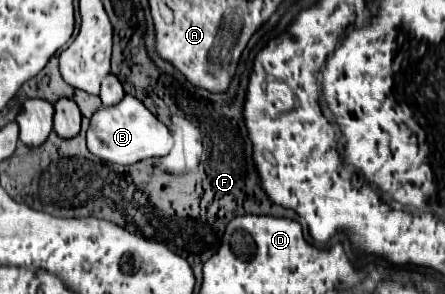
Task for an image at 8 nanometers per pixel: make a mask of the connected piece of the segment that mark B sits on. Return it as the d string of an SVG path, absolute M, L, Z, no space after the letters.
M124 96L124 100L118 106L100 108L94 114L88 130L88 150L104 162L114 162L122 166L136 164L144 158L166 156L172 150L172 146L174 138L170 128L162 124L154 114L150 114L148 108L134 96Z

